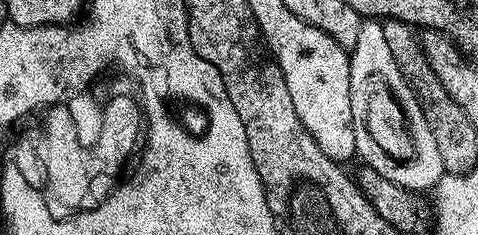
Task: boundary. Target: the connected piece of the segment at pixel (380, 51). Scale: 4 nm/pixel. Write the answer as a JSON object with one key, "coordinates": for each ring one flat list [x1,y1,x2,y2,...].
{"coordinates":[[380,21,361,22,357,45,351,58,352,76,350,77,350,89,353,93,359,92,360,79,368,79,373,75,376,81,379,81,391,91,392,96,398,101,398,105,406,117,408,131,412,134,414,147,420,147,420,159,413,158,412,167,408,167,408,171,400,171,400,181,396,186,405,192,428,191,436,186,432,179,439,183,445,174,441,153,438,153,438,146,434,139,434,133,431,132,431,125,429,125,426,115,422,113,422,105,416,100,416,95,410,89,407,81,403,79,402,73,398,71,398,65,390,53,389,46,386,45,383,27,384,24]]}

